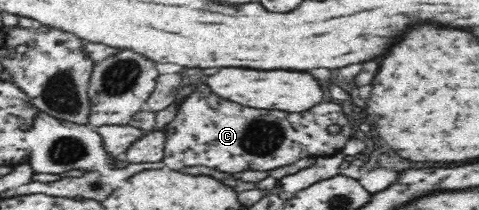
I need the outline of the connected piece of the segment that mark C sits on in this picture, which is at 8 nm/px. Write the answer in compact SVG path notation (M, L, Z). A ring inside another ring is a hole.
M195 84L193 92L179 103L178 112L174 119L163 128L166 136L163 164L181 170L186 166L208 166L221 172L237 174L243 170L273 170L285 164L291 164L305 156L333 156L340 152L352 134L349 117L341 110L341 106L333 102L317 104L309 110L292 113L283 110L253 110L231 100L221 100L214 92L209 92L207 84ZM331 124L341 126L338 134L330 134L327 128Z

